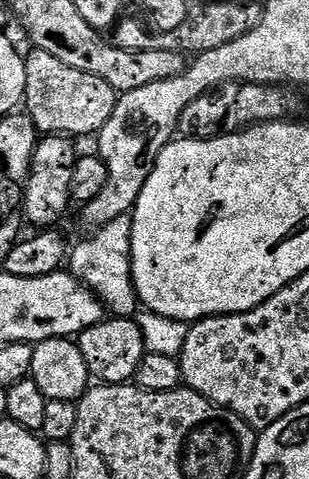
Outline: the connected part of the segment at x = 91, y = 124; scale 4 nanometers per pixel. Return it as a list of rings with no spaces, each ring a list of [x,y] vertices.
[[[41,48],[29,53],[24,56],[26,90],[22,104],[27,116],[34,122],[37,133],[69,138],[95,137],[100,133],[102,126],[110,122],[110,114],[114,114],[118,99],[110,82],[102,82],[102,78],[94,78],[94,74],[82,74],[82,70],[74,70],[74,66],[58,62],[54,54],[46,54],[46,50]]]

